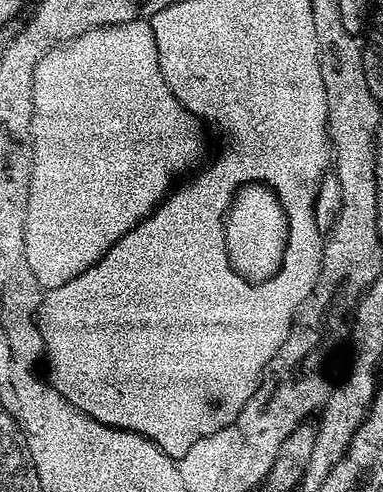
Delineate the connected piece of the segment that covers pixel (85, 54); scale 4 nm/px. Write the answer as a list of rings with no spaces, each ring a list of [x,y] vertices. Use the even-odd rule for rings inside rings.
[[[140,20],[122,22],[116,26],[99,26],[81,36],[60,42],[52,50],[47,50],[33,72],[31,179],[27,193],[27,215],[23,225],[25,260],[29,260],[29,272],[33,272],[39,288],[59,288],[74,277],[81,276],[90,266],[97,265],[107,255],[109,248],[113,248],[113,244],[117,244],[133,227],[154,213],[156,207],[167,198],[169,191],[176,185],[175,178],[181,177],[186,170],[191,170],[198,164],[199,157],[203,154],[203,126],[204,123],[191,111],[186,110],[181,100],[177,100],[177,96],[173,96],[169,84],[165,84],[165,76],[161,72],[157,56],[155,28],[150,21]]]

